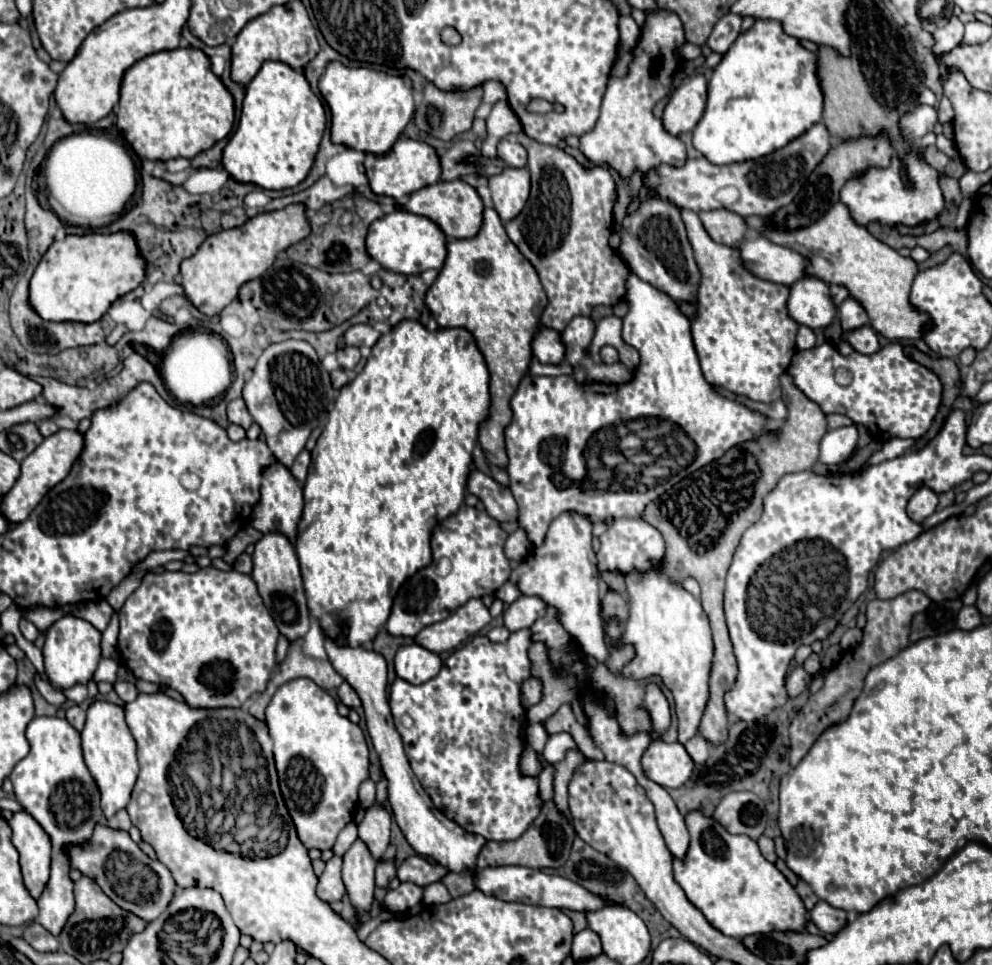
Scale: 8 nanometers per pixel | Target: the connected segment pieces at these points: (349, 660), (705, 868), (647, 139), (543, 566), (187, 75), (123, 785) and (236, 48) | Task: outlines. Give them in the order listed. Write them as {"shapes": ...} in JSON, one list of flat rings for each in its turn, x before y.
{"shapes":[[[325,637,325,651,331,661,331,665,337,669,337,673,357,691,357,695,363,701,365,709,365,721,367,721,367,731,371,735,373,747,379,753,381,767,387,779,387,791,389,791,389,803,393,809,393,817,403,831,407,843,423,857,433,859,435,863,443,865,447,871,453,873,471,873,475,875,475,863,481,847,485,845,485,839,481,835,473,835,461,827,457,827,451,819,447,819,441,811,437,811,421,787,419,779,413,775,413,769,409,765,409,759,403,751,403,741,393,725,393,715,389,709,389,699,387,699,387,661,383,659,381,653,365,647,349,647,349,645,339,645,333,637]],[[691,811,685,821,691,833,691,845,681,863,681,889,717,931,735,939,743,939,747,935,767,935,773,931,805,931,809,917,801,897,785,875,761,855,757,841,747,835,729,835,719,823,703,817,699,811]],[[665,11,647,13,647,25,643,27,641,39,633,51,635,59,629,67,629,75,625,75,623,79,609,79,597,127,581,137,579,149,593,165,607,165,615,169,625,181,631,181,633,173,637,171,645,179,647,173,659,165,685,165,685,145,681,143,681,139,665,133,661,119,657,119,651,111,653,105,669,93,673,73,679,63,675,49,683,43,683,27,677,15,669,15]],[[565,511,551,521,545,541,525,557,525,561,513,569,511,583,521,591,521,595,537,595,549,607,555,609,557,621,575,639,575,643,585,651,585,655,595,657,599,663,605,661,609,649,621,637,623,627,617,621,605,629,599,617,601,601,597,589,597,561,591,549,593,521,577,511]],[[173,49,147,55,137,61,123,77,121,101,117,113,117,127,125,141,135,149,141,159,169,161,175,157,195,157,197,153,213,147,229,135,235,121,235,101,225,89,223,81,211,71,209,57,201,49]],[[95,699,87,707,87,721,81,731,81,741,85,763,101,791,101,809,105,817,111,817,119,809,125,809,125,805,129,803,129,795,139,771,135,757,135,739,125,723,123,707,105,699]],[[289,1,285,5,271,7,265,15,251,19,235,37,233,43,233,59,231,59,231,79,247,85,259,71,265,61,283,61,291,65,295,71,303,71,303,67,319,53,319,43,315,37,315,29,307,15,307,9,301,1]]]}

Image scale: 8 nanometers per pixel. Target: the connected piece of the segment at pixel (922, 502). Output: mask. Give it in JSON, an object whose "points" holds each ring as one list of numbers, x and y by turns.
{"points":[[927,487,917,489,907,503,907,515,915,523,923,523,929,515,935,513,935,509,937,509,937,495]]}

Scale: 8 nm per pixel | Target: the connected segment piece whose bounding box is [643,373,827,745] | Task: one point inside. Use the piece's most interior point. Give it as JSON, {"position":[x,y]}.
{"position":[702,518]}

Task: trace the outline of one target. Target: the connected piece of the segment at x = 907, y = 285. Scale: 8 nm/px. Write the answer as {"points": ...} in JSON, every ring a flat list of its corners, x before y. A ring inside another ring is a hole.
{"points":[[835,203,817,223,813,223,813,227,807,227,805,231,761,231,761,217,747,217,745,219,749,227,753,227,755,231,759,231,761,235,765,235,767,239,771,239,773,243,777,245,783,245,783,247,791,247,795,249,797,253,801,255,807,255,809,257,809,267,807,267,807,275,815,275,819,277,821,281,833,285,833,283,841,283,849,289,851,297,855,297,867,311,869,315,869,323,871,327,881,333,883,337,891,339,891,341,897,341,897,339,923,339,927,327,933,329,933,323,931,323,931,317,929,313,917,309,909,297,911,297,911,285,913,285,913,279,915,275,919,273,919,267,917,263,911,259,911,257,903,257,899,255,899,251,895,251,893,247,881,243,879,239,875,239,867,227,859,225,849,207,845,207,845,203]]}

